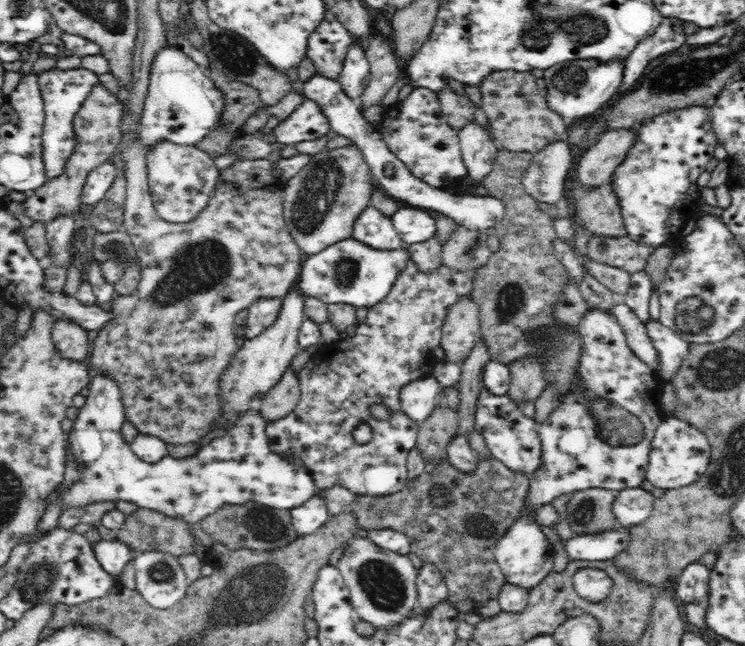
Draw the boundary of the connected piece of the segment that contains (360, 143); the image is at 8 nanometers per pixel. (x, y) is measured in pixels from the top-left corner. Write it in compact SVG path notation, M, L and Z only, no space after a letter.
M317 70L316 74L304 83L303 92L305 99L318 104L325 114L325 118L329 120L332 133L352 140L356 148L362 151L376 186L386 196L394 200L402 200L410 207L440 212L470 230L485 231L487 228L495 227L499 220L503 219L505 215L504 203L490 194L480 196L450 193L443 188L433 187L420 180L420 177L414 176L410 169L388 148L382 133L362 116L358 104L345 95L341 84L336 79L327 77Z

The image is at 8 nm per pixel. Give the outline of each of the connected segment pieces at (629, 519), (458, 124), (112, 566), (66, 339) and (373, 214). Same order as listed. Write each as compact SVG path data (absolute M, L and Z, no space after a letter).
M641 487L626 488L618 492L614 512L620 527L631 527L653 515L657 500L650 491Z
M450 88L437 93L441 111L446 115L448 124L459 131L466 123L474 121L474 104L465 95L460 96Z
M98 540L98 544L92 544L95 549L96 559L100 561L106 572L119 576L123 568L132 560L134 548L118 540Z
M58 319L52 328L52 341L60 355L83 361L90 354L92 333L70 319Z
M368 204L358 216L352 228L351 238L362 241L372 248L398 251L406 244L400 239L391 217Z

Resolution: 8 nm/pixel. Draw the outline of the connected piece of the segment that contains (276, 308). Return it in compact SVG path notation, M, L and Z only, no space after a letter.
M259 298L248 307L248 318L244 325L246 339L260 336L266 328L276 322L281 309L281 301L277 298Z

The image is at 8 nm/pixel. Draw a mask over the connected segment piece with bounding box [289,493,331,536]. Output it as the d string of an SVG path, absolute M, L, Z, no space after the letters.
M319 493L298 508L291 509L292 527L296 533L307 535L313 533L324 523L328 522L330 514L326 500Z

